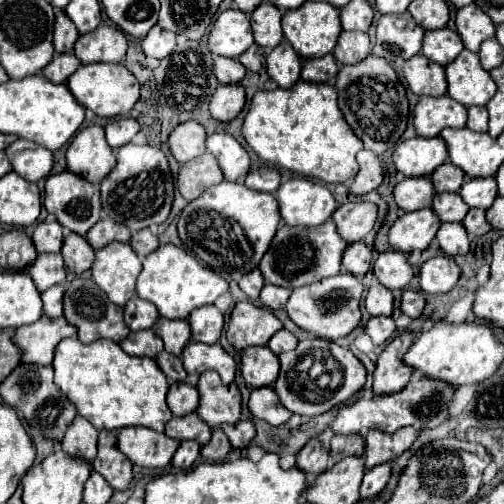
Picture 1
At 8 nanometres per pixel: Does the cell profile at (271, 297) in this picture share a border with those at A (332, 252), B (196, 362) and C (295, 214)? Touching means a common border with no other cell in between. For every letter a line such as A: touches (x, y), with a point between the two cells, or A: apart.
A: touches (278, 285)
B: apart
C: apart

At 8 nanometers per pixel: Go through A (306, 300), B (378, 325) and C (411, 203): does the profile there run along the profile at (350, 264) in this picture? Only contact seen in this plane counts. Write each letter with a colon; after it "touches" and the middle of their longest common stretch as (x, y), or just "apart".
A: touches (351, 273)
B: apart
C: apart

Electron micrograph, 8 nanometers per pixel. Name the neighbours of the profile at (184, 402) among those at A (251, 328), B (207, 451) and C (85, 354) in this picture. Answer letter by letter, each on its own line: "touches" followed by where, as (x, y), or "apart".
A: apart
B: apart
C: touches (166, 403)

